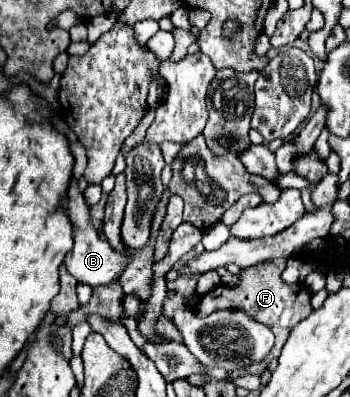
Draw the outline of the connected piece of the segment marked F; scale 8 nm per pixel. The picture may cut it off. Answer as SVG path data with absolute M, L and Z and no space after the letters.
M266 260L262 264L256 264L256 266L250 266L246 270L242 270L240 274L240 284L236 288L228 288L228 286L218 286L214 288L212 292L208 292L206 296L200 298L200 302L196 304L196 310L198 310L198 316L208 316L216 310L226 310L226 308L240 308L242 312L246 312L250 318L266 324L268 328L272 328L274 336L276 336L276 344L272 348L272 352L266 356L266 360L258 362L258 364L250 364L246 368L248 374L256 374L260 376L268 362L272 358L278 358L280 356L280 350L282 346L286 344L288 340L288 334L290 330L300 322L304 320L310 312L312 312L312 306L310 306L310 292L304 284L286 284L282 280L282 272L286 268L286 260Z

